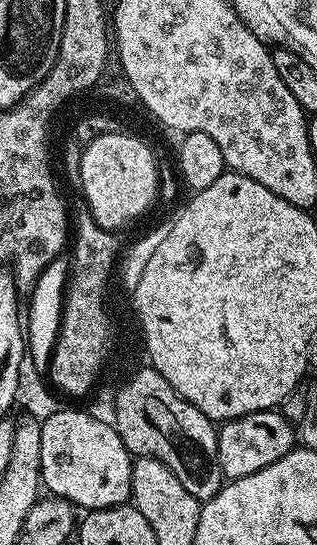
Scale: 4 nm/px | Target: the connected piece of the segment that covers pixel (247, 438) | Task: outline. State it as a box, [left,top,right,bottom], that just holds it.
[218,409,297,480]

